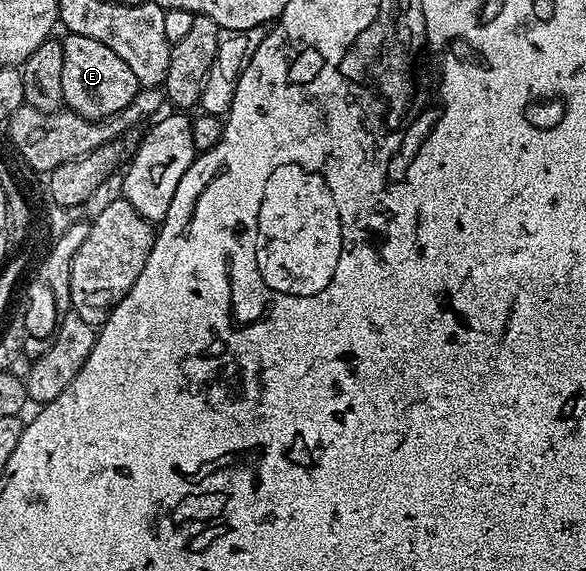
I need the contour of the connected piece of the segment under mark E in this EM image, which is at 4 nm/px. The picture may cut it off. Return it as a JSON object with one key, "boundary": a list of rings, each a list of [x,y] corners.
{"boundary":[[[67,33],[61,42],[64,47],[61,91],[63,105],[70,112],[81,115],[86,121],[103,121],[109,115],[117,115],[121,107],[129,107],[141,86],[121,55],[109,51],[109,47],[97,39],[76,33]]]}

